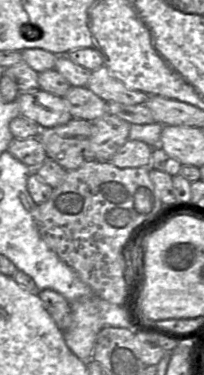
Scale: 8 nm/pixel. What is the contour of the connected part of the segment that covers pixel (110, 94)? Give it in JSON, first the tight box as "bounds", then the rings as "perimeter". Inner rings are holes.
{"bounds":[86,65,149,105],"perimeter":[[[105,65],[92,71],[86,87],[105,102],[138,105],[145,104],[149,98],[149,95],[141,91],[127,89]]]}

